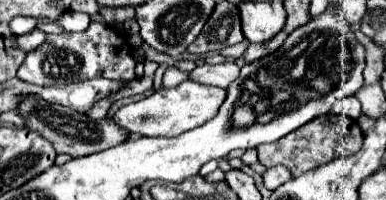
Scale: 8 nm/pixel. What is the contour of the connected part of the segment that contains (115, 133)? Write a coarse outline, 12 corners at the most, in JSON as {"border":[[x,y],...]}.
{"border":[[23,97],[17,111],[57,153],[115,147],[127,131],[63,105]]}

